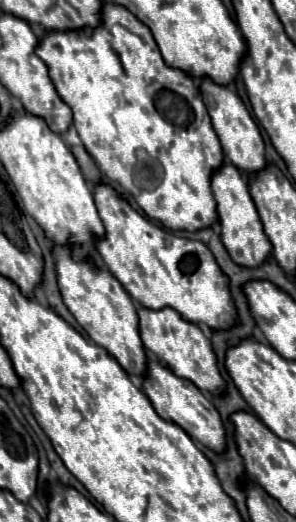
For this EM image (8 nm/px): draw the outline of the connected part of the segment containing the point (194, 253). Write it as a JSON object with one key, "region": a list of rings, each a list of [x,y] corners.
{"region":[[[105,181],[93,189],[99,217],[105,225],[105,237],[95,239],[95,249],[109,271],[119,279],[125,291],[147,309],[173,307],[191,323],[205,323],[211,329],[225,329],[235,321],[235,307],[229,295],[229,281],[215,263],[211,251],[199,243],[163,231],[137,213],[115,187]]]}

